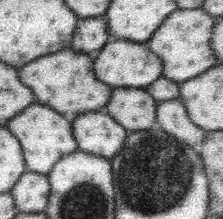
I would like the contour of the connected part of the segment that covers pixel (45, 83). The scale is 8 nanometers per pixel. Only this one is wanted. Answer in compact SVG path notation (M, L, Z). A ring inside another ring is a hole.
M62 50L52 56L34 60L26 64L18 74L20 82L24 82L34 92L34 96L38 96L40 104L52 106L52 110L63 114L71 123L84 112L103 111L100 108L108 104L112 92L110 86L96 80L92 70L92 58L88 58L86 54L78 54L74 50Z

